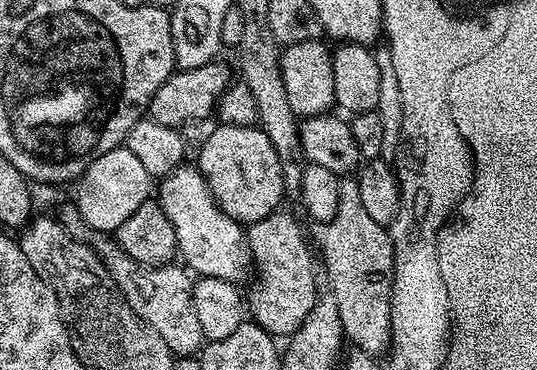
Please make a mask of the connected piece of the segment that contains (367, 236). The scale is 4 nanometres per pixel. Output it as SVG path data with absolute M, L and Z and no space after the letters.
M345 178L341 180L339 186L339 210L335 210L335 218L331 218L331 222L324 225L323 232L325 237L321 240L321 252L325 255L325 268L323 264L323 276L329 279L328 291L335 298L335 306L339 306L339 318L343 322L343 330L345 331L345 339L352 347L363 350L370 354L378 354L390 347L393 335L391 334L391 306L393 305L393 243L389 237L388 227L379 222L375 222L375 218L371 218L371 214L367 214L367 209L363 206L363 197L359 195L359 186L356 179Z

